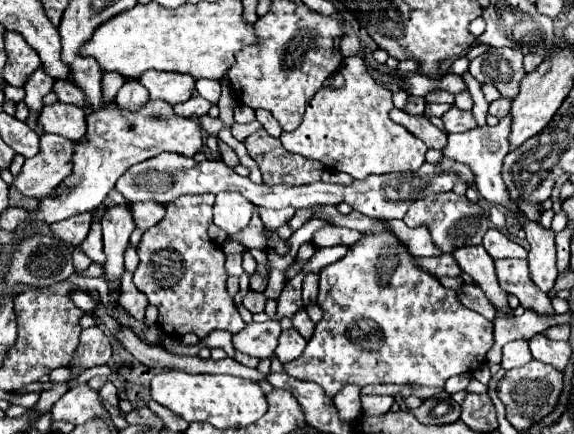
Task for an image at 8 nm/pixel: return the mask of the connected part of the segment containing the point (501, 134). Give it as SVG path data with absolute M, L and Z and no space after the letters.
M504 117L498 127L474 127L466 133L460 133L460 135L448 135L448 145L442 149L442 153L448 157L448 159L454 159L458 163L466 163L472 171L474 171L474 177L476 177L476 187L478 187L478 193L492 201L492 203L500 203L500 205L506 205L508 209L516 211L516 207L512 205L512 201L508 199L508 191L506 191L506 185L502 183L500 179L500 169L502 169L502 159L506 157L506 153L510 151L510 145L508 145L508 133L510 133L510 117Z

